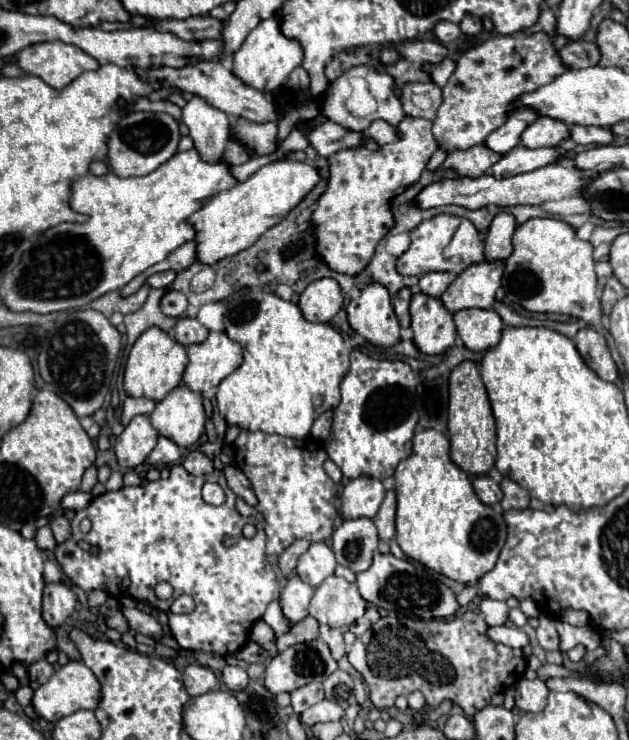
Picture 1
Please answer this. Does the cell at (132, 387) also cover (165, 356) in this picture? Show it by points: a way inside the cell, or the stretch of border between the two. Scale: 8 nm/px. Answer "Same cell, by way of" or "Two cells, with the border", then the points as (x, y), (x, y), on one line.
Same cell, by way of (157, 359)

